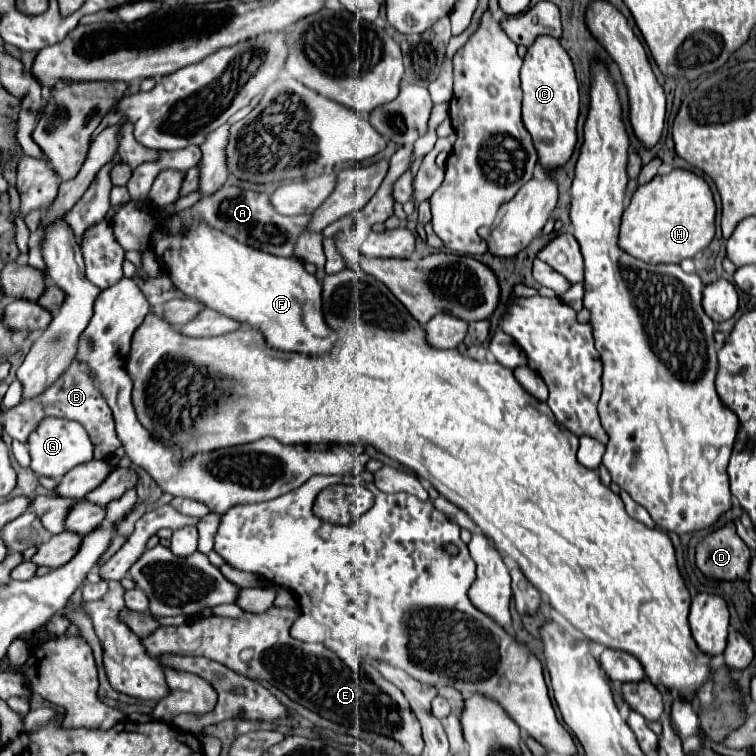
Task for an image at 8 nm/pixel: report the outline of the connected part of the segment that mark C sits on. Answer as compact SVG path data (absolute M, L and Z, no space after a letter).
M541 36L527 48L521 68L523 90L523 124L533 138L537 150L537 164L551 172L569 162L577 144L577 116L579 116L579 92L575 70L569 54L561 48L559 40Z

